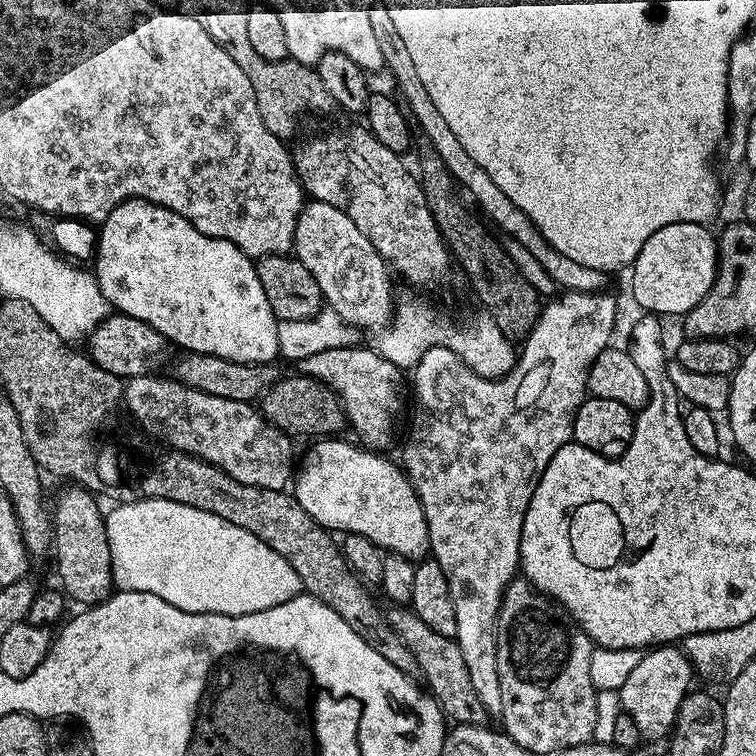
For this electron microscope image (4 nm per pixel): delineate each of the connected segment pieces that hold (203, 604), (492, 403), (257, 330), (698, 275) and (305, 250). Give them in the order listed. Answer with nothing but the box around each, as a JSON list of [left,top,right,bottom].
[[106,500,301,616],[402,290,616,714],[94,200,281,364],[630,222,718,318],[292,199,394,334]]

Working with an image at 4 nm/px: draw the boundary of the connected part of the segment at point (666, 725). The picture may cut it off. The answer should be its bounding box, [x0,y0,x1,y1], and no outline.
[618,646,693,738]

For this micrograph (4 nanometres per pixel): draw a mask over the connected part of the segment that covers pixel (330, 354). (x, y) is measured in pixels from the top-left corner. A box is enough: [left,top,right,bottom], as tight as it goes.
[294,347,406,452]

